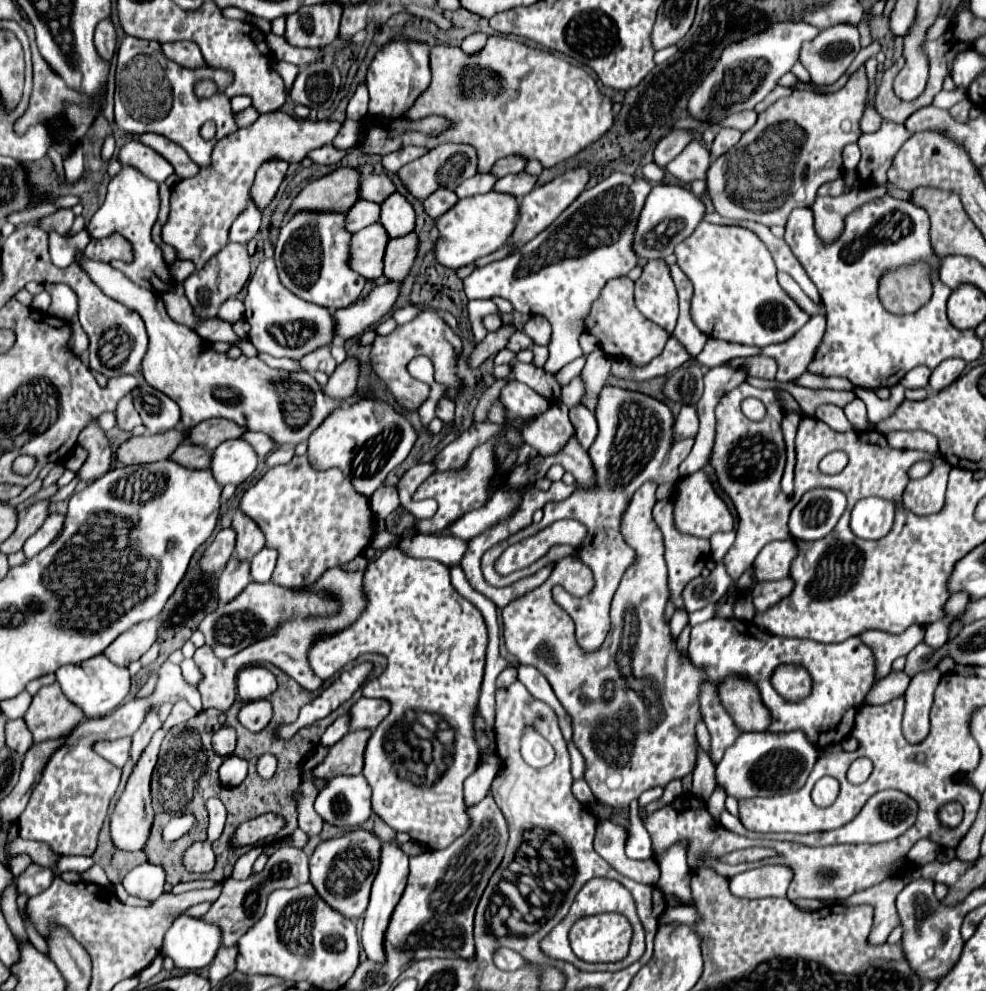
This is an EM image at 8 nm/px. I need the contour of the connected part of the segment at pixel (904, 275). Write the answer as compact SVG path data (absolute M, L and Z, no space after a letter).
M921 265L913 271L895 271L881 279L879 299L891 313L915 313L931 297L931 283Z

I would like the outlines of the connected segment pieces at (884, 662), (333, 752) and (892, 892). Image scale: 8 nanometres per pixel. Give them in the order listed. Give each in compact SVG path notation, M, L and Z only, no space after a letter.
M912 625L900 635L889 635L881 631L863 631L859 637L865 645L873 649L876 661L875 679L885 677L891 672L891 666L895 659L906 656L917 644L923 641L925 627Z
M371 729L349 731L345 739L329 749L325 761L317 765L313 773L321 779L333 779L337 775L359 775L363 769L363 753L369 737Z
M883 881L881 885L875 885L871 889L865 889L861 893L855 893L853 897L849 897L845 901L847 905L869 903L875 909L875 921L873 921L873 929L871 929L871 935L869 935L869 941L873 945L885 943L887 937L889 937L889 933L893 931L893 927L901 925L901 921L897 919L895 901L904 886L904 883Z

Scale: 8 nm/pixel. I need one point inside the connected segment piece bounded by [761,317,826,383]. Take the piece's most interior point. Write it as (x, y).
(793, 356)

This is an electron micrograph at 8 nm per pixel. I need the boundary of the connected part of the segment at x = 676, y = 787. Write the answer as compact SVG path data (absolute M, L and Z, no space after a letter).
M681 780L671 781L664 789L663 796L655 802L650 803L646 806L648 814L652 814L654 811L661 809L662 807L673 802L677 797L683 795L684 789Z

